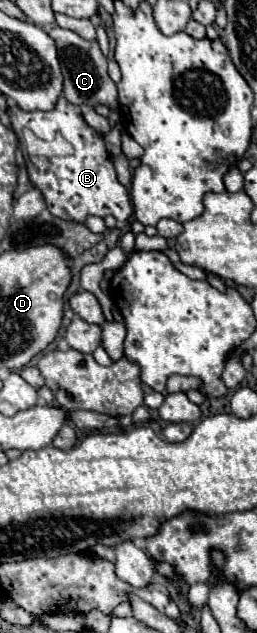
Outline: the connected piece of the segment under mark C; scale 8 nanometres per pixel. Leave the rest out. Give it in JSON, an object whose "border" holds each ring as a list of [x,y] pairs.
{"border":[[[52,26],[50,32],[52,40],[58,46],[58,58],[64,74],[64,98],[72,104],[106,104],[106,106],[118,106],[118,94],[116,94],[116,84],[110,80],[106,72],[106,58],[100,52],[100,46],[96,40],[84,40],[72,30]]]}

